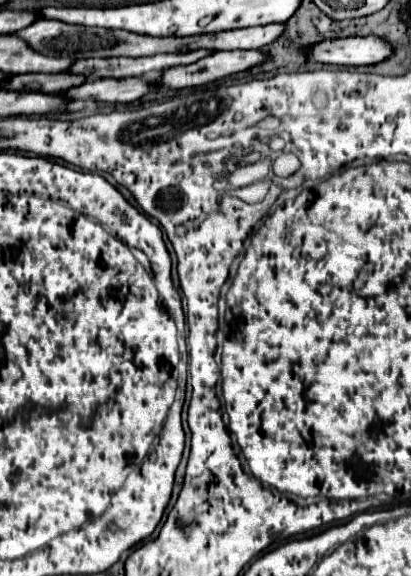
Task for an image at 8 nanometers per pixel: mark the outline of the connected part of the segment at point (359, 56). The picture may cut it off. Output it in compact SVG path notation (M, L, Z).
M347 37L323 41L323 45L315 45L315 49L309 49L309 57L313 61L345 67L377 65L379 61L387 61L391 55L393 47L383 37Z

